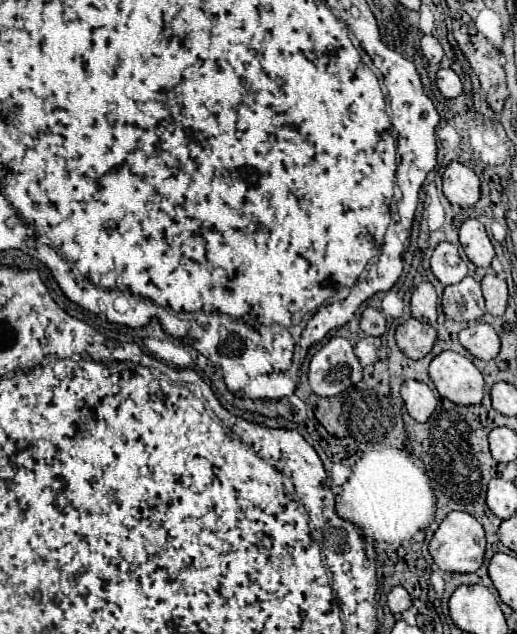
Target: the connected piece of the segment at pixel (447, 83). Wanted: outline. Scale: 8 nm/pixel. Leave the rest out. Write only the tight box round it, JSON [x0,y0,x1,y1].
[436,68,462,98]

